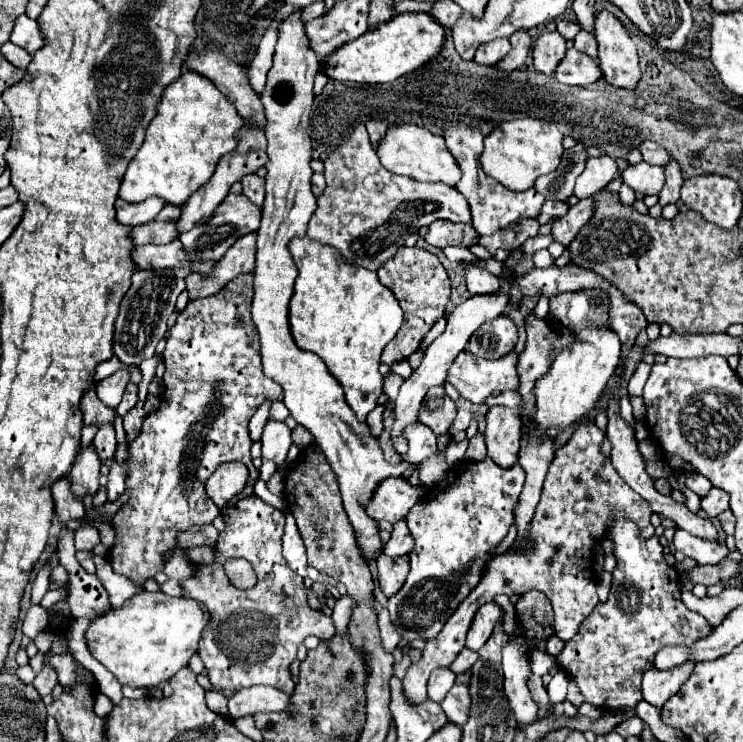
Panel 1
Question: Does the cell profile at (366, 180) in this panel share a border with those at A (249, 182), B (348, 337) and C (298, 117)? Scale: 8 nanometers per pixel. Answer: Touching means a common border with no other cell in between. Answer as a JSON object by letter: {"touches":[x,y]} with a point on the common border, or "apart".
{"A":"apart","B":{"touches":[340,253]},"C":{"touches":[311,215]}}

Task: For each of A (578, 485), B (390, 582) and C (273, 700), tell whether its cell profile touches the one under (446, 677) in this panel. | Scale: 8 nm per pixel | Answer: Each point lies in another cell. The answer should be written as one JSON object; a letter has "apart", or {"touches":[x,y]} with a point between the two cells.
{"A":{"touches":[428,678]},"B":"apart","C":"apart"}

